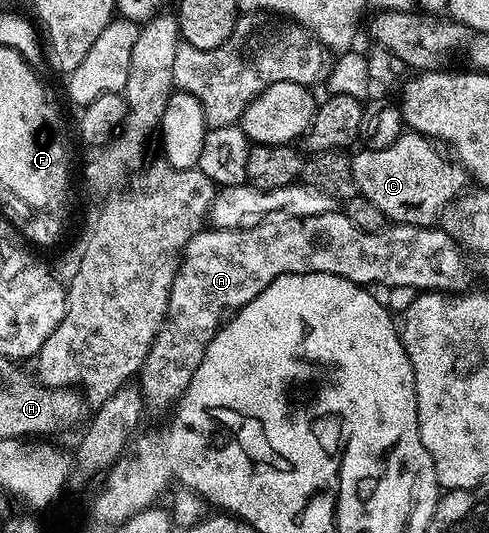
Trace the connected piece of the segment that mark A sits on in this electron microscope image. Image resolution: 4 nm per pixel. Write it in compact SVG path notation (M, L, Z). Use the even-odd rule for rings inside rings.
M342 210L310 215L309 217L272 217L252 227L233 227L230 229L204 229L191 238L183 250L179 261L179 272L173 281L173 289L167 306L167 320L155 344L149 349L147 359L141 368L141 390L146 400L167 403L178 400L189 385L197 365L205 357L209 341L213 341L216 331L224 322L226 313L234 313L244 307L257 293L261 293L277 277L297 273L333 273L349 281L366 285L380 282L391 287L410 287L416 292L441 291L444 293L463 293L471 283L471 267L463 256L464 248L458 239L453 238L446 229L433 227L410 227L407 223L388 225L377 233L365 233L357 229L353 221Z

